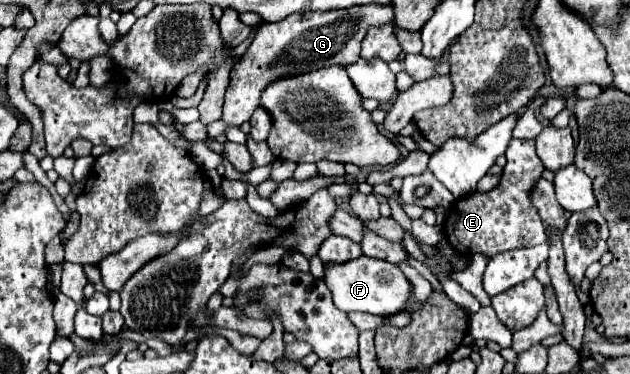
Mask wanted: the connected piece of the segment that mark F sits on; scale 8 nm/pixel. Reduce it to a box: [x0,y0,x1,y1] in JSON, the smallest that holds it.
[325,255,409,317]

